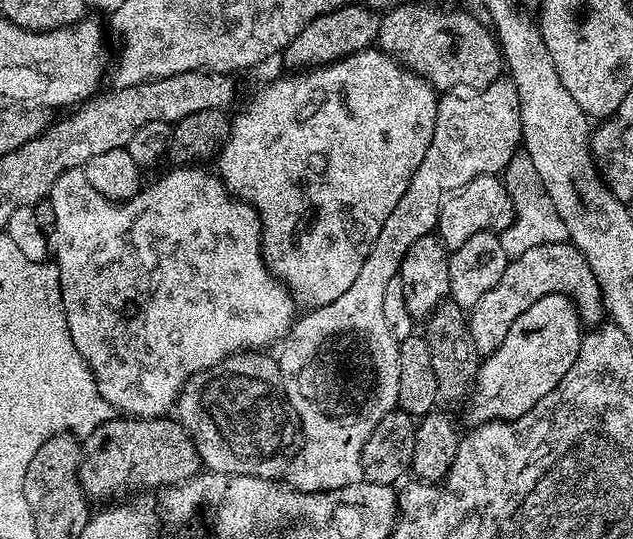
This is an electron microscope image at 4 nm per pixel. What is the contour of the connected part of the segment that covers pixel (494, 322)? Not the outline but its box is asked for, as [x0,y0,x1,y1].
[468,240,605,356]

